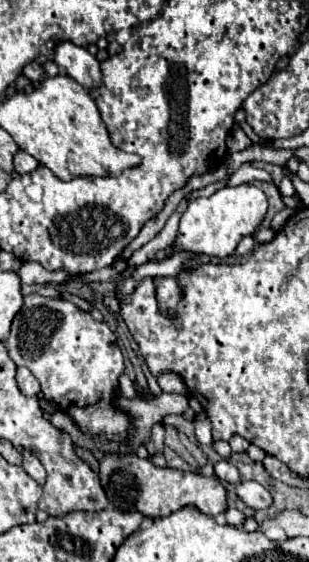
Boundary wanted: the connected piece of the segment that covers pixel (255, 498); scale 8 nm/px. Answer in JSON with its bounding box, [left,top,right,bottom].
[236,481,272,509]

